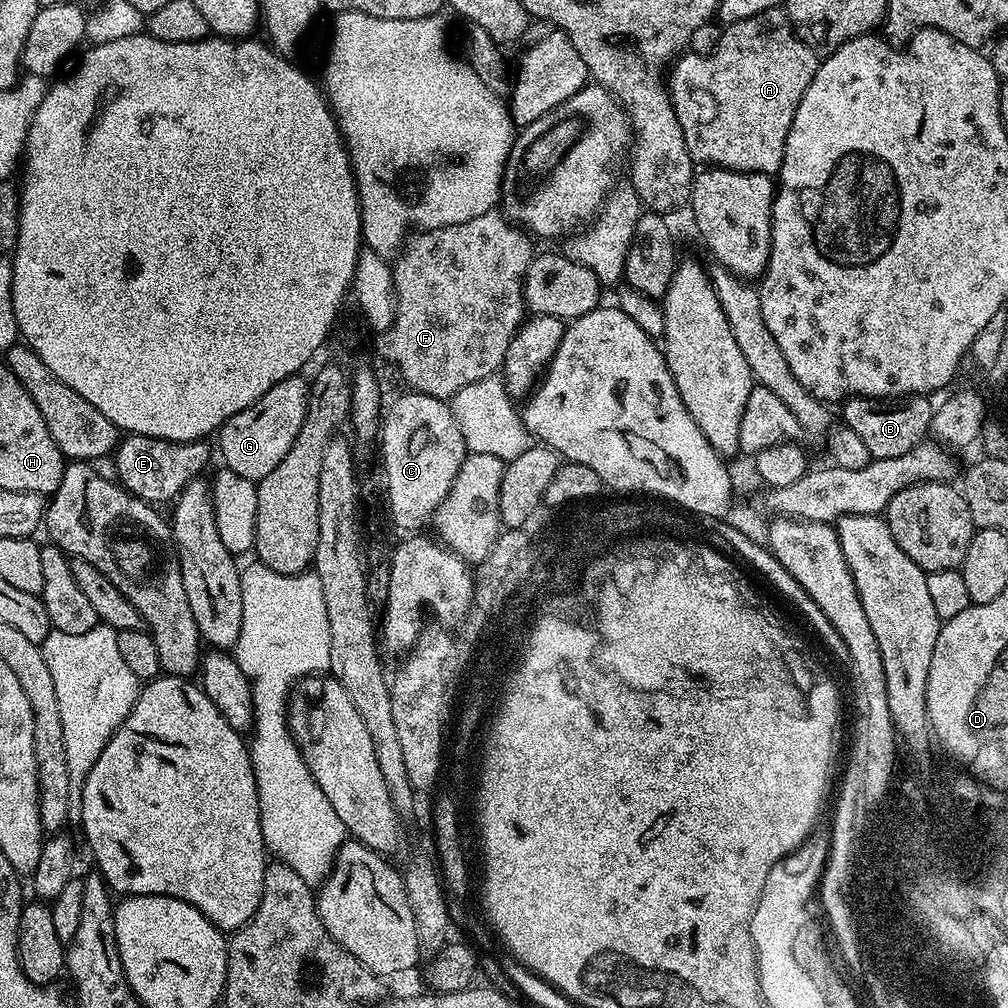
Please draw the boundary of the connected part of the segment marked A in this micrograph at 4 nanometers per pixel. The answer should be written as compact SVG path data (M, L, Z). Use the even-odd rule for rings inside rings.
M783 7L762 10L762 14L727 25L721 31L718 46L708 56L693 51L681 55L671 65L666 83L674 114L678 114L678 126L682 126L682 138L686 138L686 150L693 161L700 166L761 172L775 177L782 166L790 122L794 122L798 102L802 102L802 94L806 94L806 86L814 78L817 63L817 49L796 37Z

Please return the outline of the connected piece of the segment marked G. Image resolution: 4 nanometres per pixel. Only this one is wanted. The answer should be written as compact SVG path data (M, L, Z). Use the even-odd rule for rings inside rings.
M303 375L287 376L278 382L258 402L254 402L246 410L234 414L220 427L220 456L224 459L223 467L234 474L242 474L242 478L259 482L286 458L290 446L294 446L294 438L298 438L298 430L302 430L302 422L306 418L308 405L308 389L310 387Z

